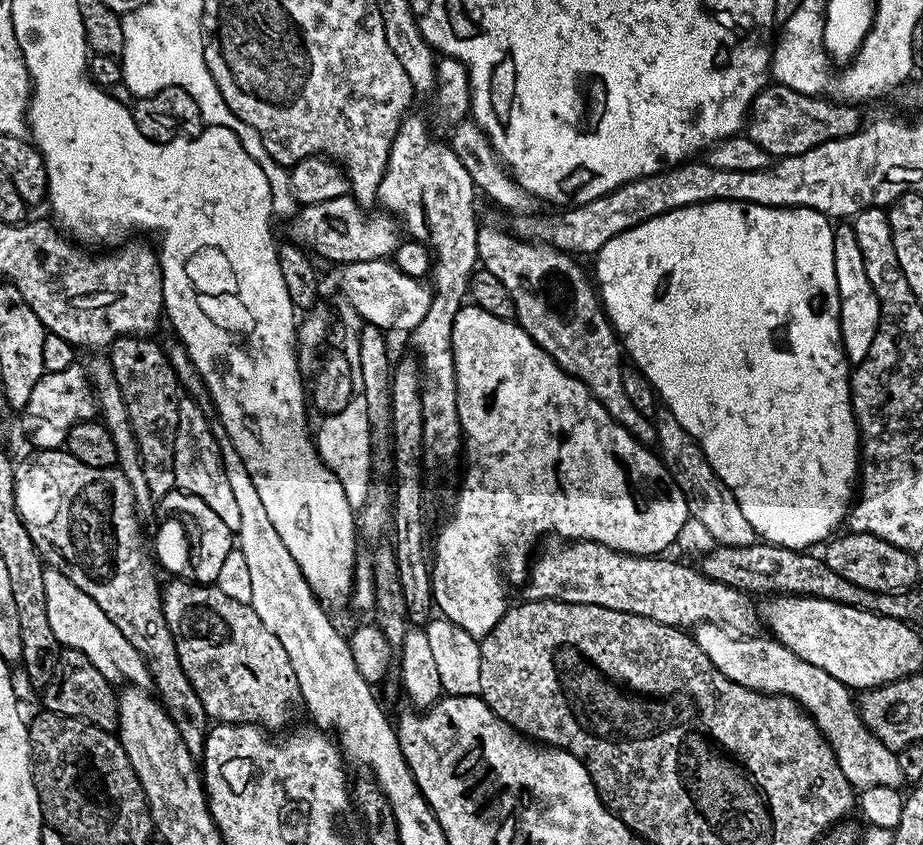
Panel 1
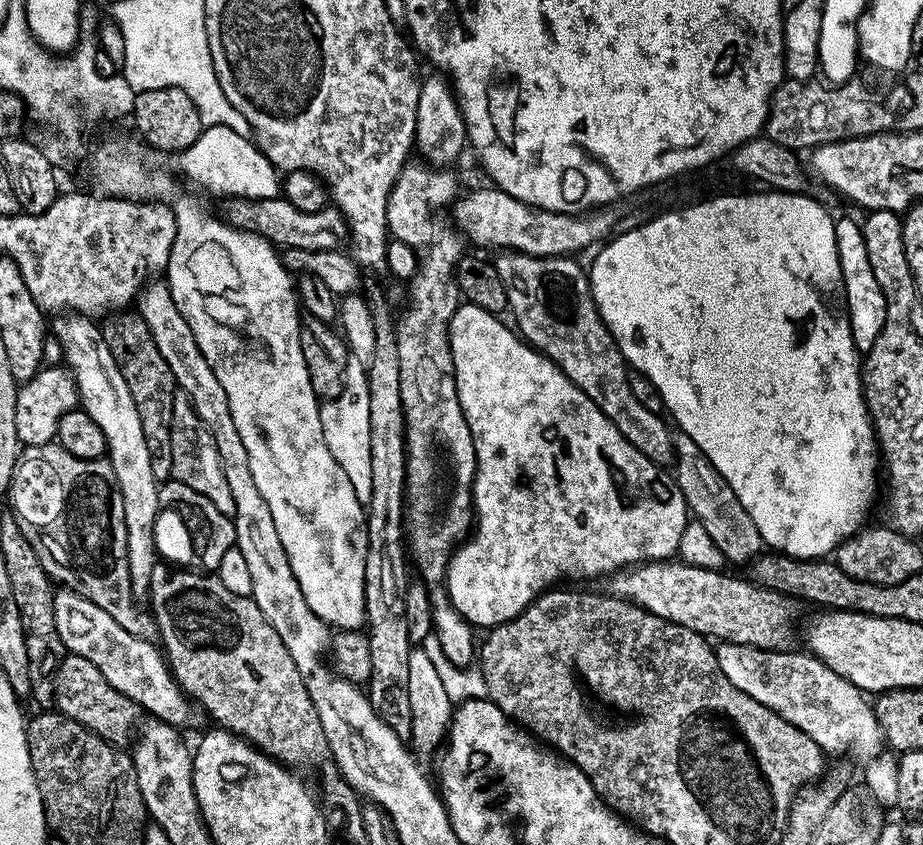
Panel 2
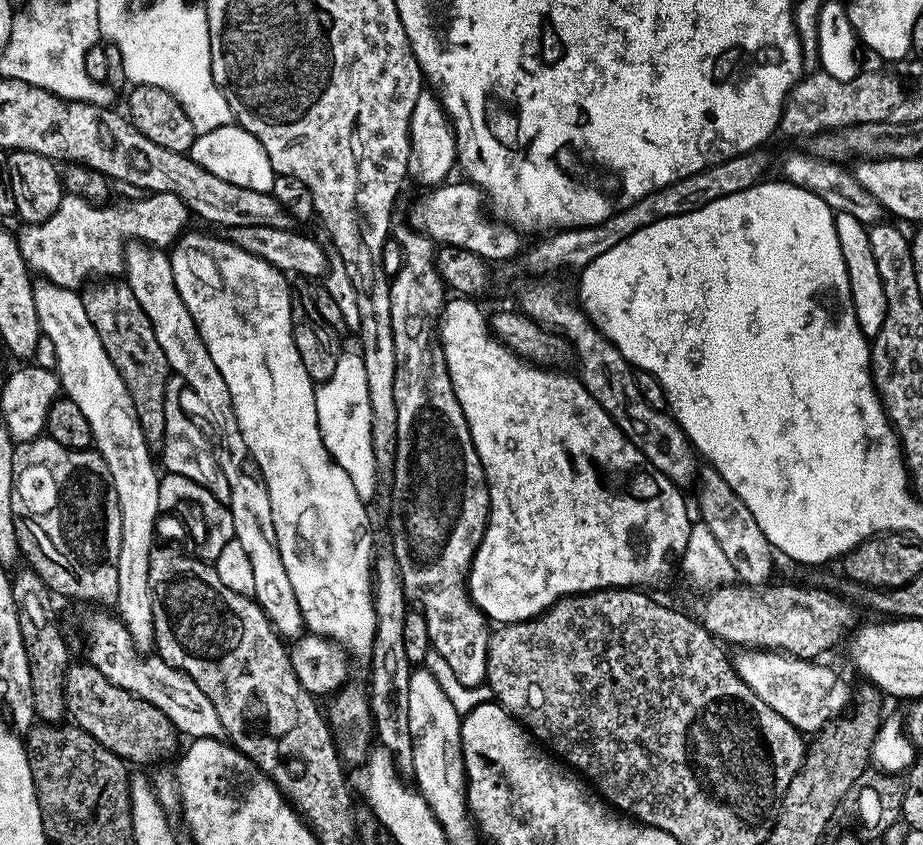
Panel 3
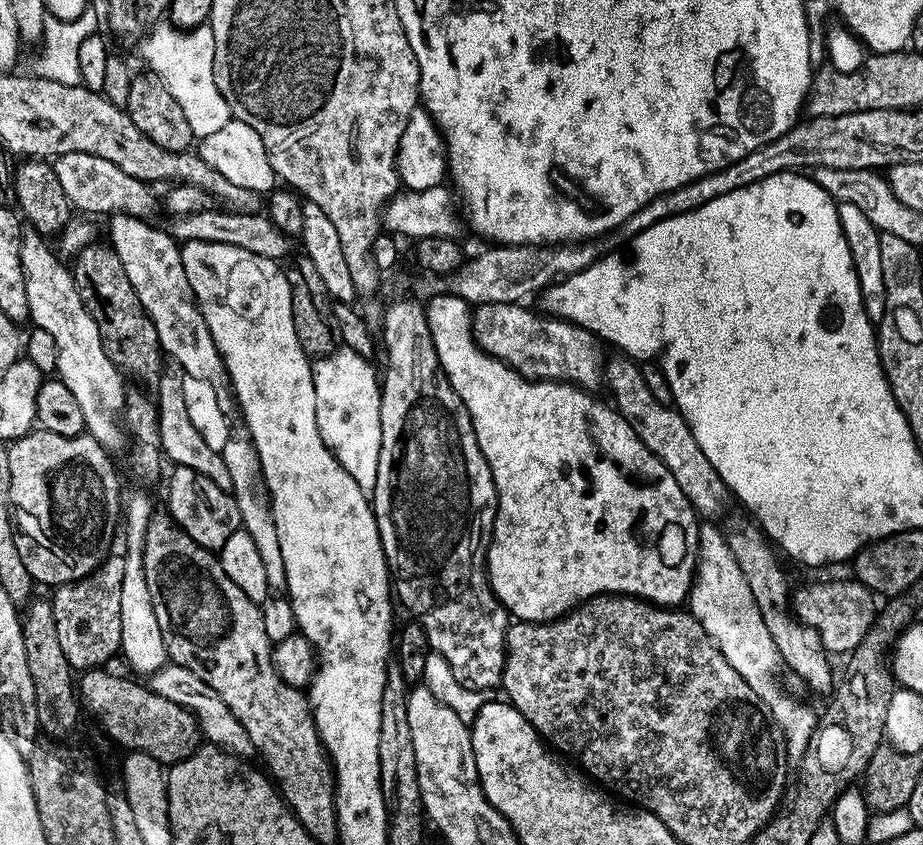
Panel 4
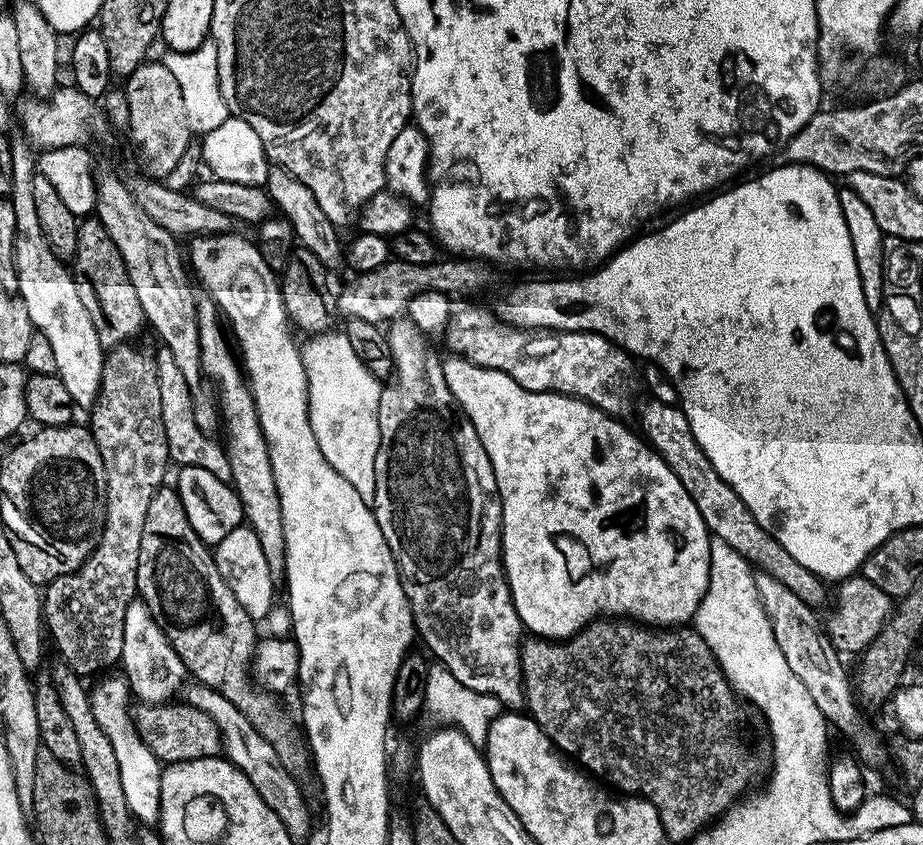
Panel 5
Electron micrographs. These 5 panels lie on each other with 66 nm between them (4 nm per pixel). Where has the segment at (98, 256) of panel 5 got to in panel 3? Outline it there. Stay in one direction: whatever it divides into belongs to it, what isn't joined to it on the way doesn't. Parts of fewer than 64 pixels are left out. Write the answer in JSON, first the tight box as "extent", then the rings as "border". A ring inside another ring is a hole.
{"extent":[81,280,170,453],"border":[[[106,280],[97,284],[100,285],[87,285],[81,291],[86,314],[94,330],[98,330],[98,338],[102,338],[102,346],[106,346],[110,362],[114,362],[114,370],[122,374],[122,382],[126,382],[126,390],[130,390],[130,398],[134,402],[136,417],[142,426],[142,434],[148,443],[149,452],[163,453],[166,434],[164,399],[170,379],[166,354],[162,354],[158,338],[154,338],[154,326],[150,326],[150,318],[146,318],[146,310],[142,310],[132,288],[122,280]]]}

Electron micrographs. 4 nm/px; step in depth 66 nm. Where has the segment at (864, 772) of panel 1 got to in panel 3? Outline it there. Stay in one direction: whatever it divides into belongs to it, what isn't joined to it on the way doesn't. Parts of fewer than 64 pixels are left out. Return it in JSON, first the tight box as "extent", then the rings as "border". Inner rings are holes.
{"extent":[734,650,850,733],"border":[[[775,650],[741,652],[744,653],[740,657],[735,657],[734,667],[742,682],[746,682],[746,686],[754,690],[754,694],[758,694],[758,698],[762,698],[770,710],[782,714],[782,718],[786,718],[786,722],[790,722],[801,733],[819,732],[849,707],[850,688],[848,692],[847,682],[839,680],[835,670],[821,662],[801,660],[799,656],[789,656]]]}

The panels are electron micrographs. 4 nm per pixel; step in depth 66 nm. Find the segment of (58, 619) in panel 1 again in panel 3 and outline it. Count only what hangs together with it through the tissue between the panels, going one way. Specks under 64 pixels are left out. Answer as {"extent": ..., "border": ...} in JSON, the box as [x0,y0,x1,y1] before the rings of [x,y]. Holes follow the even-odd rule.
{"extent":[84,611,222,738],"border":[[[96,611],[98,612],[88,614],[84,618],[85,622],[92,627],[88,632],[87,663],[97,667],[114,685],[160,707],[168,719],[172,720],[173,726],[177,730],[182,730],[184,736],[186,734],[188,738],[219,737],[222,729],[216,704],[210,702],[210,698],[206,698],[202,690],[198,690],[196,683],[188,679],[184,672],[167,664],[162,657],[145,654],[137,648],[126,626],[115,615],[107,616],[104,613],[107,611]]]}

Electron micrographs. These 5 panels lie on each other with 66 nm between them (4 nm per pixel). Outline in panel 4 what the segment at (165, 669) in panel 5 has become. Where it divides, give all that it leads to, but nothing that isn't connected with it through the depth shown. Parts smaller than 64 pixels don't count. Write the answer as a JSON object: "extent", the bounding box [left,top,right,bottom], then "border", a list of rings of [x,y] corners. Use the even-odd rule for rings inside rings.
{"extent":[120,492,169,678],"border":[[[136,492],[132,497],[127,497],[126,503],[122,508],[122,520],[123,525],[122,536],[124,532],[124,569],[122,570],[122,638],[120,639],[120,652],[124,660],[137,672],[135,675],[140,678],[151,677],[153,674],[160,671],[169,663],[168,651],[164,645],[164,639],[162,638],[162,630],[158,630],[158,618],[154,618],[154,602],[150,602],[150,590],[146,590],[146,572],[142,566],[142,554],[144,553],[144,543],[146,542],[146,526],[150,522],[152,513],[154,511],[154,505],[152,500],[144,492]]]}

